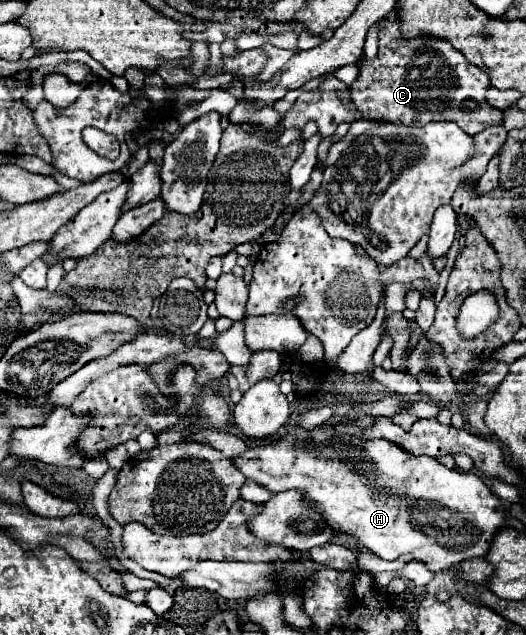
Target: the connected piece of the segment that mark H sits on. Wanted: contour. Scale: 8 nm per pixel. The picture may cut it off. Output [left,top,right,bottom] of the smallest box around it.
[235,427,507,571]

